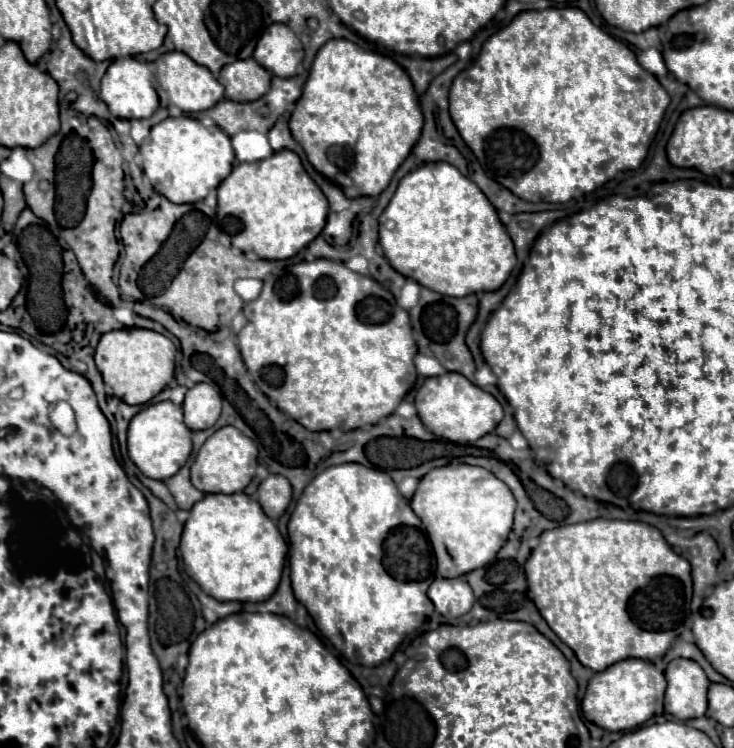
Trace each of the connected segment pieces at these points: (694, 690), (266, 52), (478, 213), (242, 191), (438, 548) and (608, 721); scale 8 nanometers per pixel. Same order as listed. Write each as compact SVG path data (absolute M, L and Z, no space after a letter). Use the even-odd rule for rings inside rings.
M671 660L667 664L665 678L665 712L679 720L701 718L707 712L707 690L711 682L695 660Z
M271 24L257 42L253 58L275 76L291 78L303 60L303 46L289 26Z
M429 162L411 170L401 178L389 206L379 216L379 244L389 264L403 276L417 280L443 296L469 296L477 292L493 292L509 278L517 256L513 240L501 224L497 210L481 192L481 188L465 178L447 162Z
M291 150L275 152L271 158L259 162L235 164L231 174L217 188L217 192L219 192L217 216L231 234L231 244L241 252L255 252L263 260L287 260L295 256L299 250L303 250L309 242L313 242L321 234L329 214L325 194L307 174L307 170L301 164L301 158Z
M447 464L447 466L433 468L419 480L417 492L411 498L411 508L427 528L429 540L433 544L435 560L437 560L437 574L443 578L457 578L477 568L483 568L497 556L513 526L515 498L507 488L507 484L501 482L489 470L481 466L469 466L469 464Z
M621 660L603 672L597 672L587 686L581 702L583 716L609 732L625 732L643 726L655 714L653 664L647 660Z

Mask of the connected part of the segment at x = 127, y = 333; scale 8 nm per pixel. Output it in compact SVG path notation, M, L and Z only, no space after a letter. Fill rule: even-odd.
M145 328L111 330L101 336L95 352L95 364L103 376L103 382L111 388L113 396L127 404L147 404L157 396L175 374L175 346L159 332Z

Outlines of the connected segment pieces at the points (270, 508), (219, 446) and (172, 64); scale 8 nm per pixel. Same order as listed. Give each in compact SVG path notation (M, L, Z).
M269 474L257 490L257 500L263 506L263 512L277 522L281 514L287 510L291 502L291 484L285 476L279 474Z
M223 426L215 434L211 434L201 450L197 452L195 462L191 464L191 482L197 490L209 494L209 492L221 492L221 494L235 494L241 492L253 478L257 468L257 446L253 440L249 440L243 432L239 432L235 426Z
M167 52L157 62L157 72L154 72L158 82L157 93L159 96L159 107L169 111L169 117L179 117L186 113L201 112L211 106L215 106L223 96L225 90L213 74L205 68L193 62L183 52Z

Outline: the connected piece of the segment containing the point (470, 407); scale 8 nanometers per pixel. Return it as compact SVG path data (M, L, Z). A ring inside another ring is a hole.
M459 372L427 378L415 396L415 406L421 422L433 434L457 444L467 444L483 438L485 434L493 432L503 418L501 404L489 392L475 386Z

